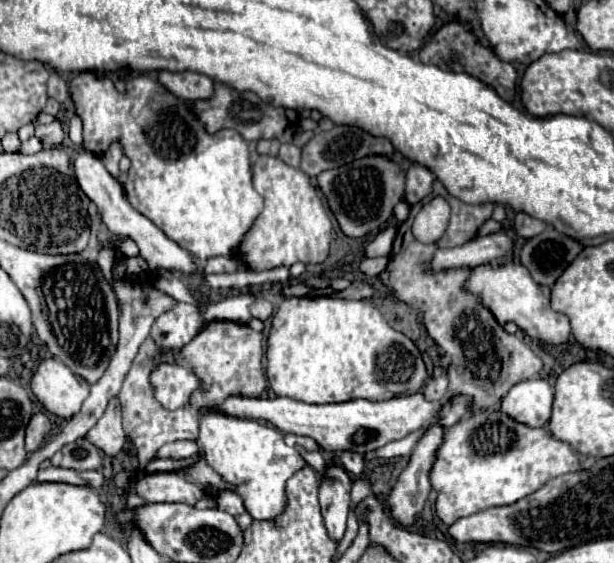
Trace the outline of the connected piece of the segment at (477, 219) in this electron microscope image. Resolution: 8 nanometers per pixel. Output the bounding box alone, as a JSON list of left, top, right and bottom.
[433,181,495,247]

